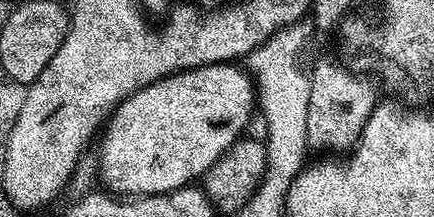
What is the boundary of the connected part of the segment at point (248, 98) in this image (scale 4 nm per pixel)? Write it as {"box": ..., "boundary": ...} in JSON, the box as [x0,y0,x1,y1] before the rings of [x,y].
{"box":[103,62,257,198],"boundary":[[[228,62],[174,72],[120,102],[103,148],[106,187],[127,198],[158,196],[188,187],[206,174],[246,133],[251,111],[257,108],[252,77],[235,67]]]}

